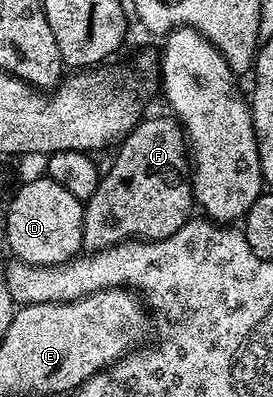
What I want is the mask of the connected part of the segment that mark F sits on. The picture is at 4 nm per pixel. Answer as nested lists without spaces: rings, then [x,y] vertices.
[[[171,116],[156,117],[153,121],[141,120],[119,142],[118,148],[120,150],[117,151],[112,166],[101,176],[100,185],[84,207],[83,248],[88,251],[107,249],[109,245],[133,239],[161,241],[181,229],[190,219],[191,213],[188,212],[194,209],[192,183],[186,176],[186,169],[184,173],[186,138],[183,128]]]

